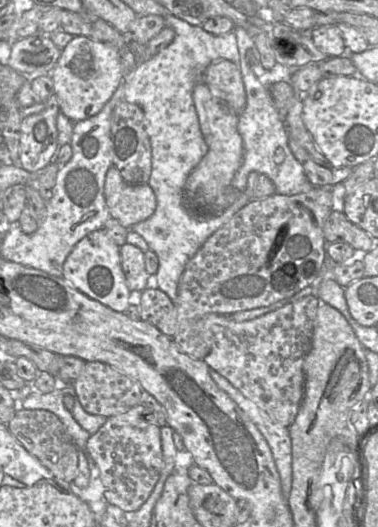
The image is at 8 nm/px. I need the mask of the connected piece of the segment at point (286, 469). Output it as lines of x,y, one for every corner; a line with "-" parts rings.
209,368
209,374
217,386
229,395
266,439
280,476
282,494
288,499
292,487
292,444
289,428
273,422
265,411
247,399
218,372

